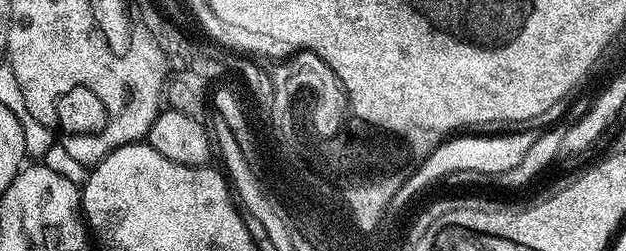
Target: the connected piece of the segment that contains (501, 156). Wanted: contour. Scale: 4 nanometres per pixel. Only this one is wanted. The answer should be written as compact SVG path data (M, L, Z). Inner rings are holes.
M528 127L526 131L520 133L512 133L510 135L472 135L473 133L466 133L463 135L456 135L448 140L445 140L440 147L436 149L401 187L403 195L406 193L421 194L432 181L444 179L448 173L452 171L463 171L469 169L471 171L478 171L484 177L499 176L504 173L516 163L520 163L530 145L534 144L539 132Z

